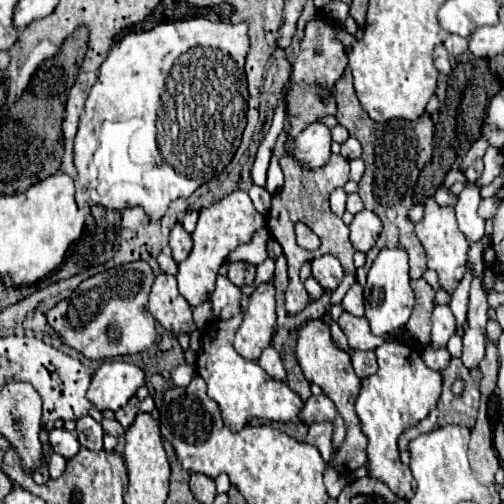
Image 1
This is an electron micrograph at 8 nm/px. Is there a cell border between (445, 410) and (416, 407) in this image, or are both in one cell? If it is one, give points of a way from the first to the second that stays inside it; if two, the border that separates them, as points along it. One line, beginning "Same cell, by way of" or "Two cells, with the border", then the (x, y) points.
Two cells, with the border (399, 452), (397, 444), (399, 436), (406, 429), (415, 426), (419, 420), (425, 419), (430, 414), (430, 411), (436, 408), (441, 395)

